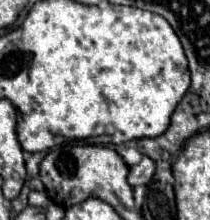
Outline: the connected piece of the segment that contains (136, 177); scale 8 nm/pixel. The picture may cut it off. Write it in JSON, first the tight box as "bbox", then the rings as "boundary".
{"bbox":[127,156,155,188],"boundary":[[[145,156],[137,166],[131,166],[131,168],[129,168],[129,178],[127,178],[127,182],[129,182],[133,188],[139,186],[139,184],[147,184],[147,182],[151,180],[153,172],[155,172],[155,162]]]}

